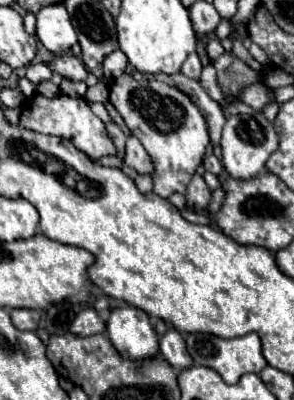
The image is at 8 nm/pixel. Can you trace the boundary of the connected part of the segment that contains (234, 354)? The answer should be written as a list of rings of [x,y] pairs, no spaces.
[[[189,333],[187,349],[195,365],[215,369],[223,377],[225,383],[237,383],[239,377],[245,373],[261,373],[261,369],[267,365],[261,353],[261,341],[257,333],[249,333],[245,337],[235,337],[235,339],[221,339],[221,337],[207,335],[207,333]]]

